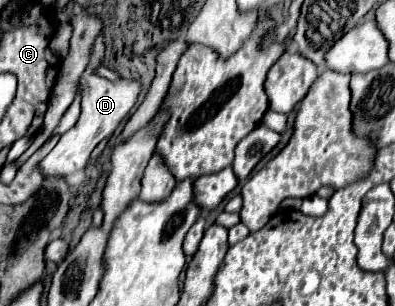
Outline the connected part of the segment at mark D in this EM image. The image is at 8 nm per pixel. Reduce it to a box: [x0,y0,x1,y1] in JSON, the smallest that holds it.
[39,35,139,179]

